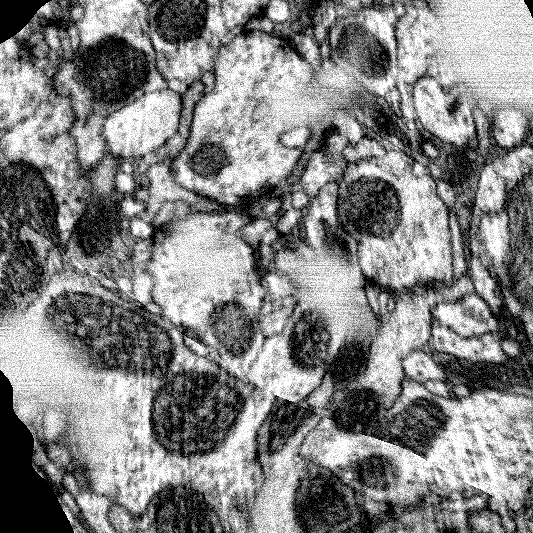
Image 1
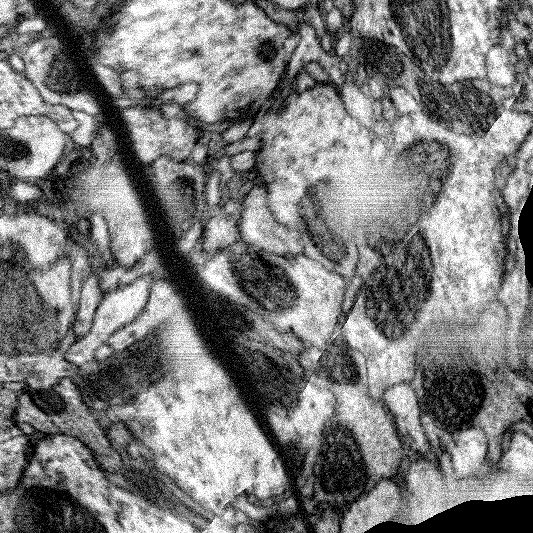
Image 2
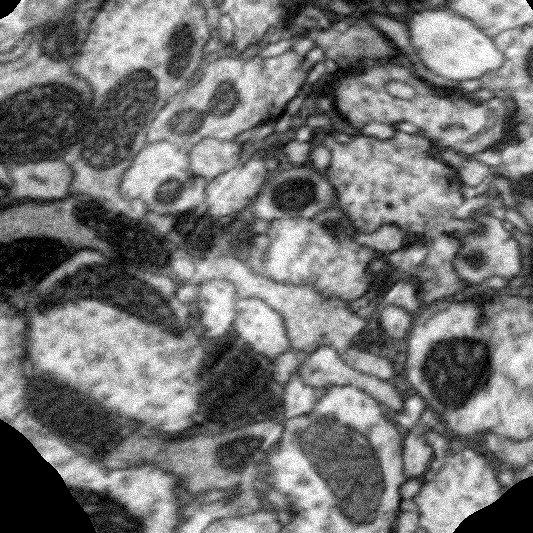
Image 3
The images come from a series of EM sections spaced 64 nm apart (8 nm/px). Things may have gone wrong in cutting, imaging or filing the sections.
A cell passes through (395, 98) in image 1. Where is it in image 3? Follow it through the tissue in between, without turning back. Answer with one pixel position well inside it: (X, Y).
(397, 321)

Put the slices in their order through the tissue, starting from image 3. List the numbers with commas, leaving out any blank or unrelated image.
3, 2, 1

